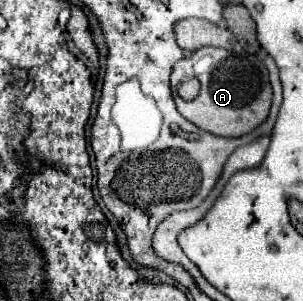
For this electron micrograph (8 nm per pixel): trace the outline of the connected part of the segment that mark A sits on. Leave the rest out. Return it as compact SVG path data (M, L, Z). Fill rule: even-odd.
M209 46L193 52L189 58L183 58L181 62L177 62L173 66L171 90L173 90L177 110L189 122L193 122L195 126L199 126L205 132L211 132L211 134L223 136L223 138L239 138L239 136L249 134L253 128L261 126L269 116L271 98L273 98L273 90L271 90L271 84L269 84L269 72L257 56L237 54L237 52L231 52L231 50L209 48ZM205 54L209 54L213 58L213 68L211 68L209 74L199 76L201 92L195 100L187 102L177 94L177 86L181 82L193 78L193 64L197 62L197 58L201 58Z

